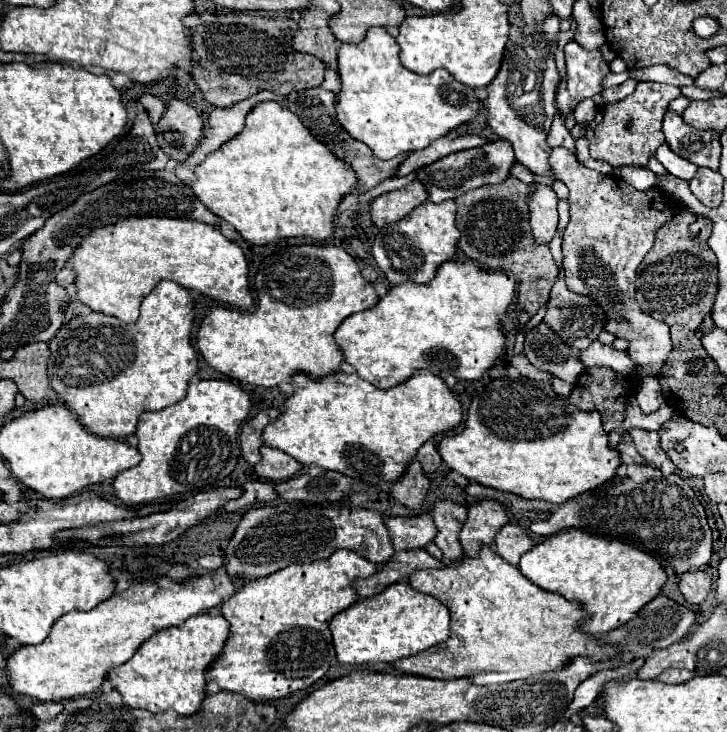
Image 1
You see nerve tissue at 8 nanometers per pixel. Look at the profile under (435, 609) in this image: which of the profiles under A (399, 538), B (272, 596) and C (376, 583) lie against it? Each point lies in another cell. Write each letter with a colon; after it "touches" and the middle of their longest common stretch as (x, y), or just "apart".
A: apart
B: touches (329, 628)
C: touches (384, 589)

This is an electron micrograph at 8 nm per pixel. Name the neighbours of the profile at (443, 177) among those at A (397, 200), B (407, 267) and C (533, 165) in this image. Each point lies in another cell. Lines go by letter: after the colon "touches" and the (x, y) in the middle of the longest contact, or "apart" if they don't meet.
A: touches (425, 188)
B: touches (441, 202)
C: touches (512, 147)

